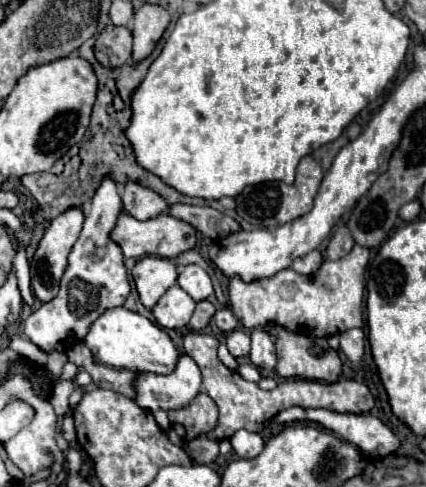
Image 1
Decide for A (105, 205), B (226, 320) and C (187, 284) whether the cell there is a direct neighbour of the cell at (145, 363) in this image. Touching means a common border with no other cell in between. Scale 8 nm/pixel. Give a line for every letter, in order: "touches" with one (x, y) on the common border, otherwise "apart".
A: touches (98, 317)
B: apart
C: apart

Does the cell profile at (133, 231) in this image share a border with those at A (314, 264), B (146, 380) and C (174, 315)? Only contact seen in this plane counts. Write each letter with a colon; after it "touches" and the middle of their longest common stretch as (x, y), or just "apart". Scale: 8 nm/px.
A: apart
B: apart
C: apart

